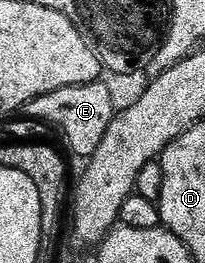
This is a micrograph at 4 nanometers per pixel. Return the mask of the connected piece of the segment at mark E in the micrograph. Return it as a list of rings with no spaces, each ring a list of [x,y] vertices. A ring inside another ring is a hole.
[[[106,81],[90,82],[80,86],[70,86],[69,88],[57,88],[57,92],[49,92],[45,96],[37,96],[32,102],[27,103],[25,114],[31,118],[36,118],[39,122],[44,122],[47,126],[52,126],[59,134],[67,137],[67,146],[76,154],[80,160],[90,158],[93,152],[97,152],[97,144],[105,140],[105,132],[109,132],[109,124],[115,119],[117,105],[111,99],[111,90],[105,84]]]

